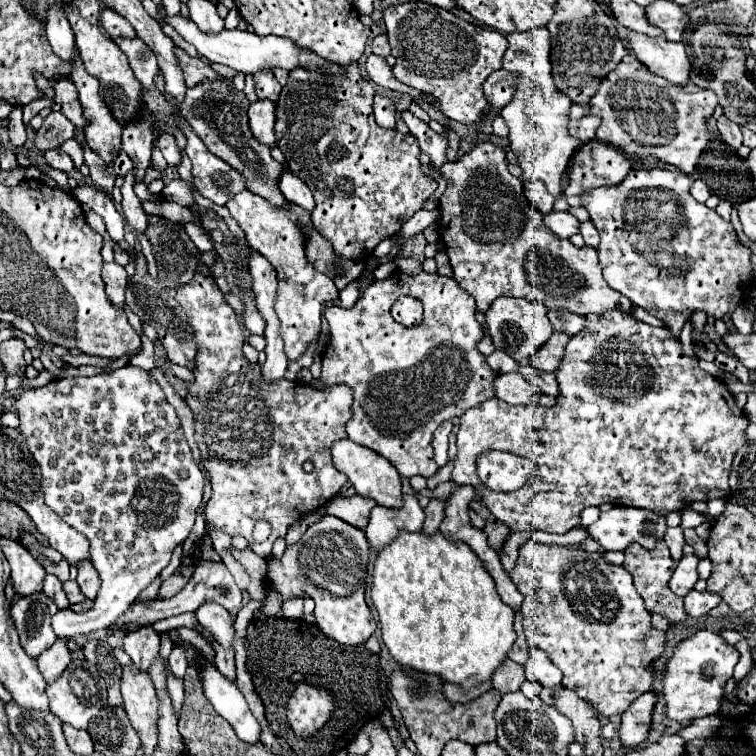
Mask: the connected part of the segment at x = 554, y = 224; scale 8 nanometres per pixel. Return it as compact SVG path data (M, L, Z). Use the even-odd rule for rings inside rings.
M552 210L550 214L544 216L544 224L554 232L558 234L560 238L570 238L578 232L578 220L570 214L570 212L556 212Z

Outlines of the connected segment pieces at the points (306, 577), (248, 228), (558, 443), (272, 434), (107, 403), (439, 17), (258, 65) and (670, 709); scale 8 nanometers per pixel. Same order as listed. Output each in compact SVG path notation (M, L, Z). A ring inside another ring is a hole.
M322 516L322 520L318 524L312 524L294 546L286 546L282 560L268 558L266 566L268 566L266 582L268 582L270 590L282 594L284 600L300 598L302 594L306 594L316 602L316 624L328 638L332 638L340 644L360 646L374 634L376 620L372 618L372 612L364 600L364 590L366 590L364 580L366 580L366 566L368 566L368 540L362 530L346 524L344 520L340 520L336 516Z
M242 190L232 200L228 200L226 208L244 230L248 246L260 252L262 256L266 256L278 272L274 312L280 320L280 336L284 340L284 354L288 356L288 360L298 360L306 352L308 344L318 338L324 308L330 304L330 300L338 298L338 290L334 282L306 262L302 224L306 226L312 224L310 214L302 212L296 204L288 204L288 208L282 208L282 210L272 208L266 200L246 190Z
M606 312L606 314L594 314L594 316L586 316L586 326L570 338L568 346L566 346L566 356L560 364L560 368L554 372L556 380L558 380L558 402L552 408L520 408L520 416L516 416L516 406L510 404L502 404L494 398L490 398L488 402L470 408L462 418L460 418L460 430L458 430L458 438L456 438L456 460L454 460L454 472L452 472L452 480L458 484L470 484L476 490L482 490L482 502L484 506L498 518L502 520L512 532L524 532L524 530L544 530L544 532L554 532L554 534L566 534L568 530L576 528L580 524L580 512L588 506L600 506L600 504L614 504L614 506L632 506L632 508L646 508L652 510L660 516L666 516L668 512L674 510L684 510L690 506L690 502L708 502L714 498L726 498L730 494L730 486L728 486L728 476L732 470L732 458L738 452L738 448L742 444L746 444L744 438L744 430L750 424L744 416L744 412L736 406L734 396L730 396L728 388L724 382L720 382L718 378L710 376L708 372L704 372L698 366L698 358L684 354L680 340L674 338L674 334L668 328L654 328L648 326L644 322L634 320L632 314L628 312ZM492 450L504 450L510 454L518 454L518 456L526 456L528 460L534 462L536 470L534 474L528 478L528 482L514 490L514 492L494 492L490 488L486 488L482 484L482 480L476 474L476 458L484 452L492 452Z
M196 272L192 282L180 288L174 298L186 310L190 324L194 326L194 338L198 340L196 372L194 382L188 384L190 396L186 398L186 404L194 412L196 442L202 454L202 462L212 476L212 498L204 510L206 518L214 528L244 536L248 540L248 546L258 556L268 558L272 554L274 540L286 536L286 530L292 522L300 520L306 512L324 506L344 486L346 476L334 468L330 446L334 440L346 438L346 420L350 420L352 392L344 384L314 390L310 386L300 386L288 380L276 380L270 384L264 382L260 376L260 366L250 364L242 354L246 340L242 326L236 312L226 304L214 276ZM306 460L314 462L314 472L310 474L302 470L302 464ZM258 520L264 520L272 526L268 540L260 544L252 538L252 530Z
M132 364L112 370L112 372L102 372L90 378L82 378L82 376L74 376L74 378L60 378L60 380L52 380L46 386L40 388L30 388L24 394L20 394L14 402L14 412L20 418L18 424L18 432L22 434L22 438L26 440L26 448L32 454L34 462L40 466L42 470L42 492L44 492L44 500L46 504L74 530L78 530L80 534L84 534L90 540L90 554L92 554L92 564L100 574L100 590L98 596L94 600L94 608L88 612L72 612L72 610L58 610L52 616L52 630L56 632L56 636L60 638L74 638L80 634L90 634L94 630L102 630L108 628L110 624L114 624L114 620L118 616L122 616L122 612L126 612L126 608L136 600L136 596L168 566L172 552L178 544L182 544L196 520L196 510L202 502L202 492L204 492L204 476L198 468L198 464L194 464L192 460L192 452L190 446L186 444L186 438L182 434L182 426L180 420L174 412L174 408L166 402L166 396L162 392L162 388L158 386L158 382L142 368L136 368Z
M424 2L388 6L384 10L384 24L392 56L396 56L396 66L392 68L396 80L434 94L450 120L460 124L478 124L486 120L492 106L484 98L482 82L490 72L500 68L508 44L504 34L470 24L444 8Z
M158 6L158 14L162 16L162 20L166 24L170 24L188 44L192 44L198 54L202 58L206 58L208 62L218 62L218 64L224 64L224 66L230 66L238 72L244 72L244 74L254 74L254 72L260 72L262 68L286 68L286 70L294 70L296 66L318 66L318 68L324 68L332 74L342 74L342 66L334 64L334 62L328 62L328 60L322 60L320 56L314 56L312 52L302 52L298 50L298 46L290 40L284 40L280 36L258 36L254 32L242 32L242 30L222 30L222 32L216 32L216 34L204 34L202 30L198 30L198 26L184 18L182 14L178 16L168 16L164 12L162 6Z
M700 630L696 632L696 636L680 642L662 678L666 716L670 720L684 722L718 714L726 694L726 682L732 678L732 670L738 664L738 660L740 660L738 650L730 646L720 634L710 630Z

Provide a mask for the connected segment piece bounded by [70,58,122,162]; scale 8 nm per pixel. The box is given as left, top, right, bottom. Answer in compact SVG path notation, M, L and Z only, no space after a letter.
M76 58L72 66L74 68L70 74L70 80L76 84L82 108L86 112L86 118L90 120L90 124L84 130L86 142L102 160L114 162L116 160L114 150L122 148L120 144L122 128L110 116L110 110L106 108L106 104L102 104L102 98L98 96L98 80L94 80L94 76L86 72L82 60Z

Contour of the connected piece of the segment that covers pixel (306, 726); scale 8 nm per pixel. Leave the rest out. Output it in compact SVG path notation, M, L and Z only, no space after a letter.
M298 684L296 690L290 694L286 708L288 726L294 736L310 738L326 726L326 722L332 718L336 704L334 696L330 696L326 688Z

